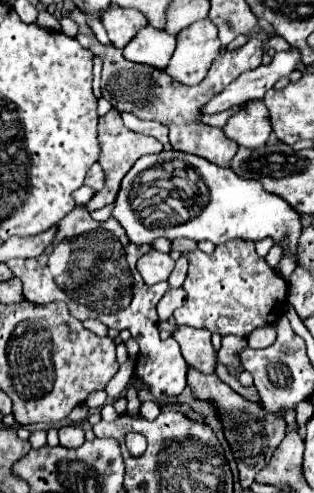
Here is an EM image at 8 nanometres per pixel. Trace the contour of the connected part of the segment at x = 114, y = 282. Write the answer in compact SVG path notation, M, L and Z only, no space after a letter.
M77 206L73 210L75 212L69 214L73 214L79 222L75 224L75 232L69 238L71 260L67 264L65 274L53 276L53 270L47 270L51 248L47 248L37 258L17 258L7 262L13 274L23 282L25 300L35 304L65 302L69 306L69 312L81 322L97 318L107 328L129 330L141 346L141 358L133 372L133 380L145 384L155 396L179 396L185 388L187 362L183 360L179 344L173 338L159 338L159 316L155 308L161 296L169 290L169 284L147 286L135 268L137 260L147 254L151 246L133 244L115 218L109 218L107 222L95 222L85 206Z

